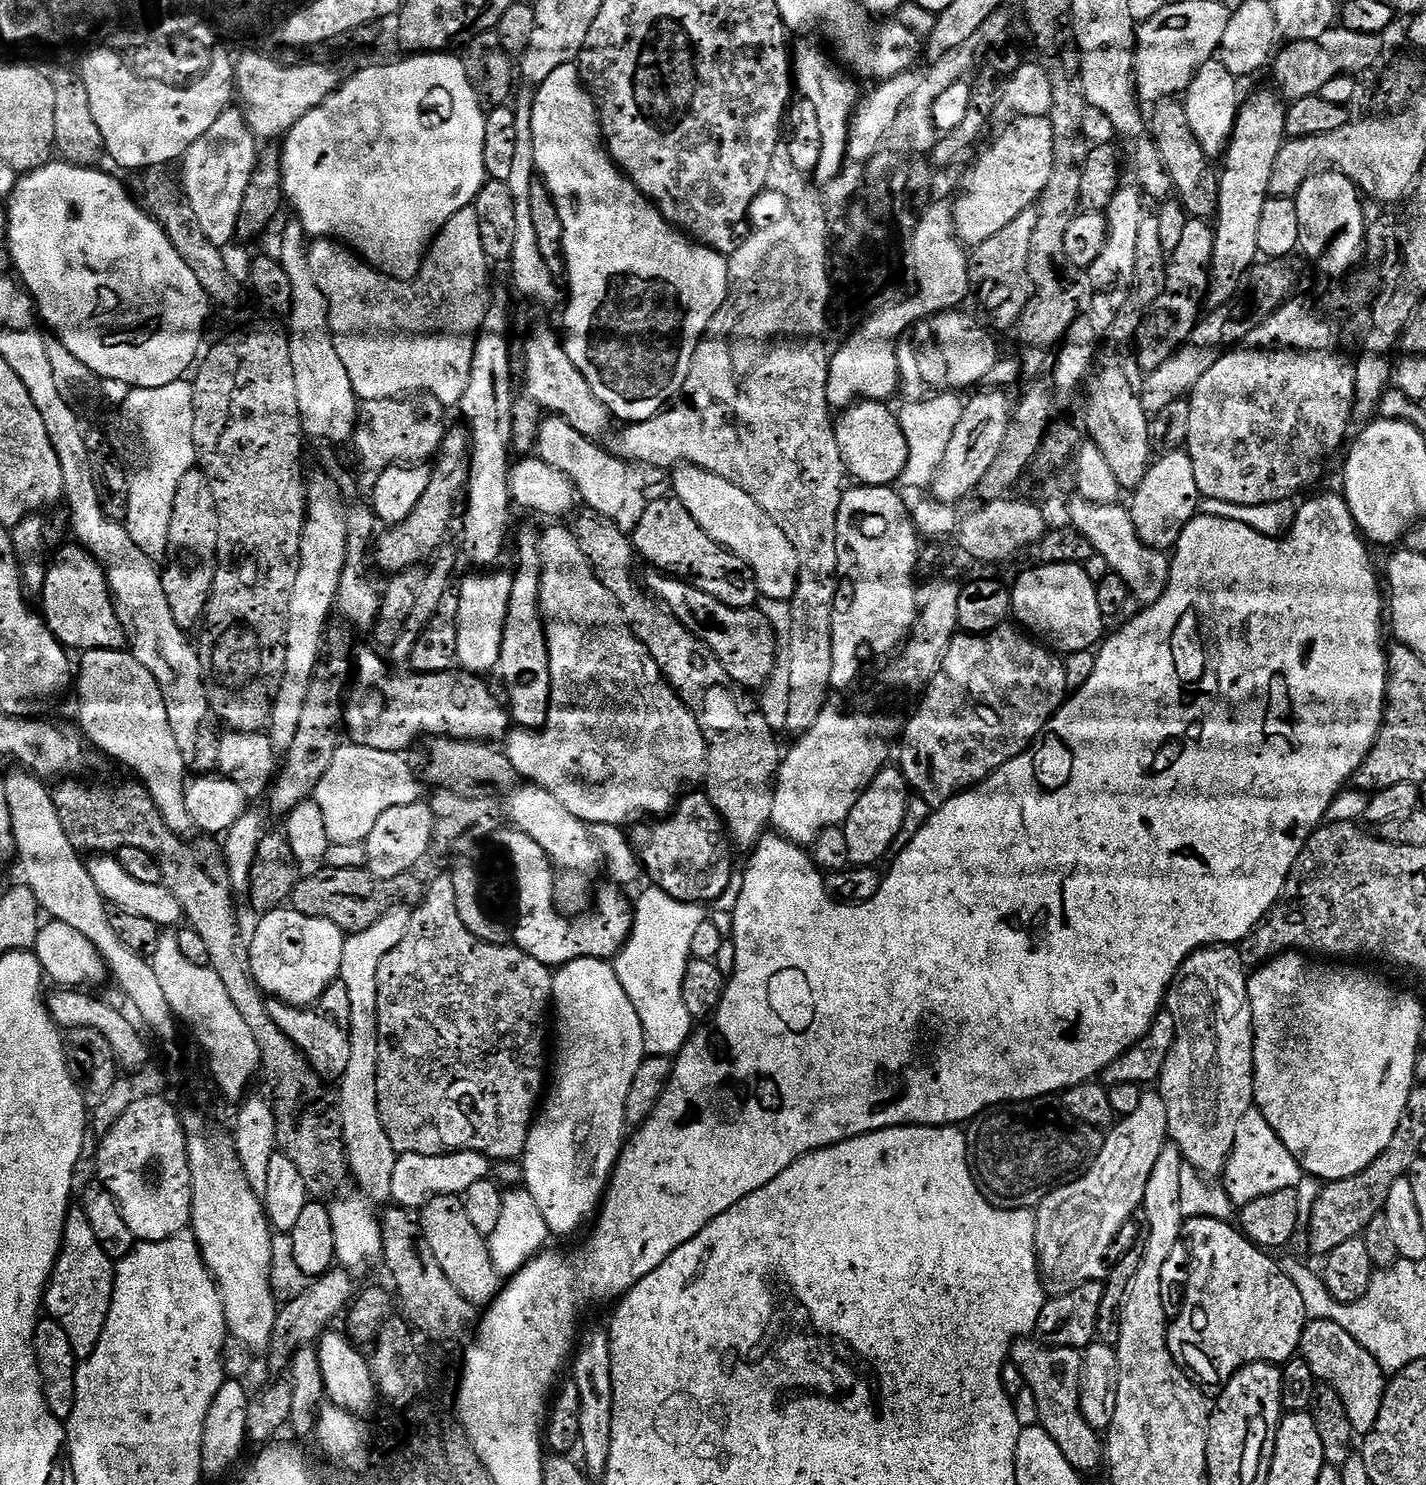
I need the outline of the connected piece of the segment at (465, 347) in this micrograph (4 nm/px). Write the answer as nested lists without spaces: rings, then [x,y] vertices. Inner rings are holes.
[[[469,206],[458,210],[446,226],[436,235],[428,255],[424,257],[424,265],[420,268],[420,275],[411,282],[392,280],[388,276],[376,271],[371,264],[364,263],[361,257],[349,250],[343,243],[332,238],[316,238],[311,241],[308,248],[308,260],[312,264],[312,273],[316,275],[318,290],[328,303],[328,325],[332,331],[334,350],[338,350],[338,358],[342,358],[342,366],[346,366],[346,374],[350,374],[350,386],[354,386],[354,394],[357,401],[366,400],[399,400],[401,398],[416,398],[421,394],[427,394],[431,399],[445,406],[459,405],[462,394],[466,394],[466,386],[470,382],[470,366],[474,360],[474,346],[476,335],[484,325],[484,318],[488,313],[490,297],[488,297],[488,268],[490,261],[486,250],[482,250],[482,237],[478,231],[478,214],[475,207]]]

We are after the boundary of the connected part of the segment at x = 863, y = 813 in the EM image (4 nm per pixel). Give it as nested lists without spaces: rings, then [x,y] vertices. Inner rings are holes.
[[[885,766],[870,782],[870,786],[854,802],[854,810],[843,822],[846,834],[846,850],[848,859],[856,866],[876,866],[879,860],[893,851],[892,843],[896,835],[904,828],[904,815],[908,812],[908,796],[910,789],[908,779],[896,766]]]

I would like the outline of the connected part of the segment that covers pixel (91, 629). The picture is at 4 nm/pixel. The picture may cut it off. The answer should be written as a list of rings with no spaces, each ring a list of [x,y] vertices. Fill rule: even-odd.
[[[71,546],[55,553],[46,574],[46,586],[42,593],[44,623],[69,650],[83,654],[95,648],[120,650],[126,644],[126,630],[120,625],[116,607],[108,590],[104,567],[85,548]]]

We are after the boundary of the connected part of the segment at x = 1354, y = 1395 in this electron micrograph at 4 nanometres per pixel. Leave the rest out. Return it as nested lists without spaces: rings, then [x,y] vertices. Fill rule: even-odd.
[[[1309,1320],[1305,1324],[1300,1339],[1300,1352],[1317,1381],[1342,1398],[1344,1408],[1349,1412],[1353,1433],[1358,1436],[1371,1433],[1381,1413],[1386,1389],[1386,1373],[1379,1362],[1364,1351],[1364,1347],[1355,1338],[1346,1334],[1342,1326],[1325,1320]]]

